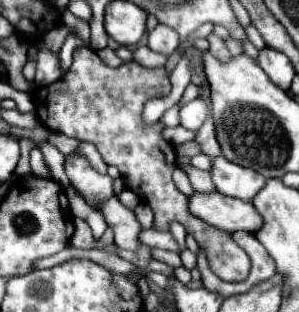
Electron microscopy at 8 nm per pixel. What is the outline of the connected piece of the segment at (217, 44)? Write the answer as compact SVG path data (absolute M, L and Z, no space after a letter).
M208 35L208 41L210 41L210 53L220 61L220 63L228 63L228 59L232 57L224 45L224 41L216 35Z

